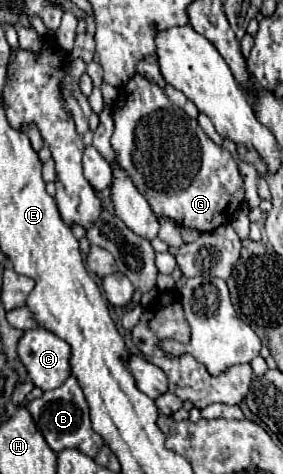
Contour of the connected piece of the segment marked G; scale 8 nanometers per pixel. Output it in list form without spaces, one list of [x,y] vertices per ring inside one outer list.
[[[140,74],[132,76],[126,86],[120,88],[118,100],[114,104],[112,148],[116,150],[124,170],[130,174],[134,186],[146,196],[152,212],[156,216],[170,218],[180,226],[198,232],[210,232],[216,226],[228,224],[244,202],[244,180],[234,156],[226,148],[212,142],[196,120],[192,120],[182,108],[168,100],[160,86],[148,82]]]

